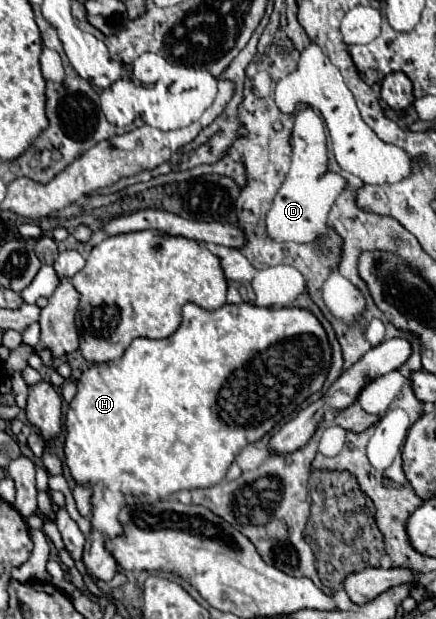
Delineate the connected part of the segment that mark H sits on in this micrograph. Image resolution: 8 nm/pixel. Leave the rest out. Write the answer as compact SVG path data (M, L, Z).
M187 303L185 307L182 307L181 325L179 325L179 329L177 329L171 337L167 337L167 339L145 339L145 337L139 337L139 339L135 339L135 341L129 345L129 349L125 351L125 355L123 355L121 359L112 361L111 363L93 365L93 367L89 367L87 371L83 371L83 375L81 375L79 381L77 381L77 389L79 389L79 391L77 391L77 395L73 397L73 401L69 403L69 409L67 409L67 415L65 415L65 463L67 463L67 467L69 467L69 471L71 471L73 479L75 479L75 483L77 483L77 485L89 485L91 491L93 491L93 495L91 495L91 533L87 535L87 543L85 543L85 551L83 551L83 563L85 563L85 567L87 567L87 573L89 573L91 577L97 577L97 579L103 579L103 581L111 581L111 579L113 579L113 575L115 575L115 571L117 571L117 563L115 563L115 557L105 549L105 543L107 543L107 539L115 539L115 537L119 537L119 535L123 533L123 527L121 527L117 515L119 515L119 511L127 505L125 499L137 499L137 503L157 503L157 501L169 499L173 493L183 491L183 489L205 489L205 487L213 487L213 485L221 483L221 481L225 479L225 475L227 475L231 463L235 461L235 455L237 455L247 443L259 441L259 439L261 439L267 431L271 431L283 417L289 417L309 395L321 391L321 387L323 387L323 383L325 383L325 377L327 377L327 371L329 371L329 365L331 365L331 347L329 347L329 343L327 343L327 335L325 335L325 331L323 331L321 323L315 319L315 315L309 313L309 311L305 311L305 309L299 309L299 307L263 309L263 307L255 307L255 305L251 305L251 303L241 303L241 305L223 305L223 307L217 309L217 311L205 311L205 309L201 309L199 305L195 305L195 303Z

